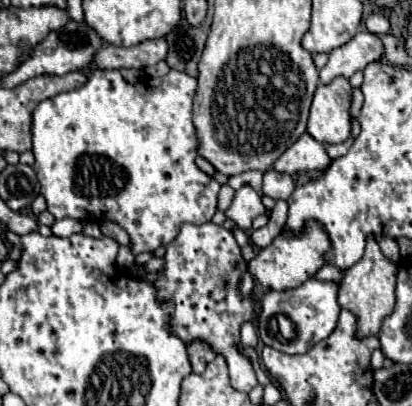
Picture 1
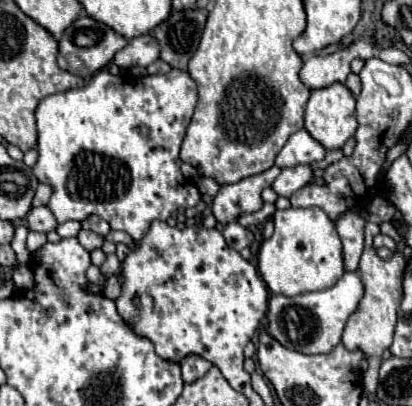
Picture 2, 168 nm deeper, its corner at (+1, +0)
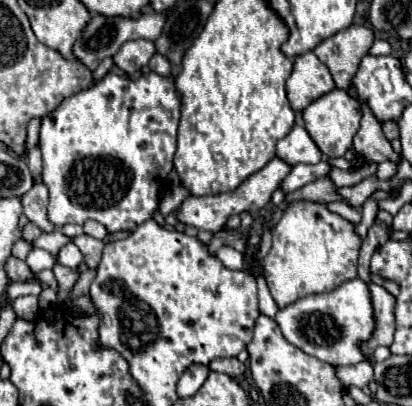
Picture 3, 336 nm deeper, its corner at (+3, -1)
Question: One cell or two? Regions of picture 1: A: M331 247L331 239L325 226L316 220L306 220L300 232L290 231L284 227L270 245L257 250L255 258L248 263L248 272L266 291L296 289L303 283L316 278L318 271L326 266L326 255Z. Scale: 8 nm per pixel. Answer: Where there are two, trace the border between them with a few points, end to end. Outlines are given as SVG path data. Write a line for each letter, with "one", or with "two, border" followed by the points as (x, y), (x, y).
A: one

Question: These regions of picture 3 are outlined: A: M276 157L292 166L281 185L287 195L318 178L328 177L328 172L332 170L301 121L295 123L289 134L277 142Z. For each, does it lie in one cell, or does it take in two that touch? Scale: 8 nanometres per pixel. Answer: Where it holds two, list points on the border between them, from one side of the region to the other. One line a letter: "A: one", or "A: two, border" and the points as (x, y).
A: two, border (324, 158), (316, 163), (301, 162), (295, 163), (292, 166)

